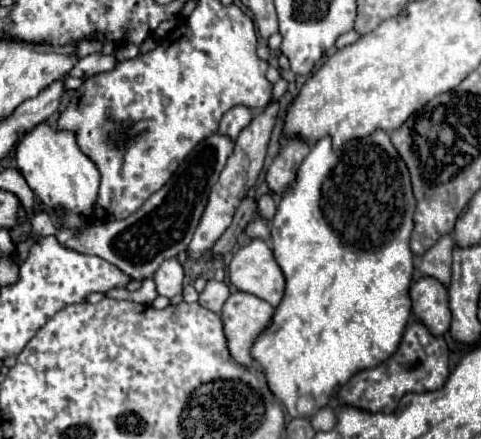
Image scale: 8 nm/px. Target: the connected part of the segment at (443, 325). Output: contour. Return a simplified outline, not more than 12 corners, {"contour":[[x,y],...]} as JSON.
{"contour":[[434,277],[412,281],[412,313],[434,335],[450,327],[448,291]]}

